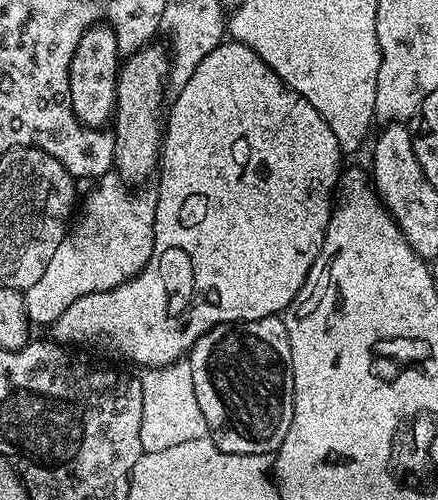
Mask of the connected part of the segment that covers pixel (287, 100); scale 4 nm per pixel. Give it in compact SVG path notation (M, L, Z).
M223 42L204 58L192 73L192 78L184 83L182 89L174 96L174 105L169 105L170 117L164 120L164 135L160 149L160 171L158 180L158 205L154 212L158 217L152 220L154 233L154 249L138 276L133 276L126 284L114 288L110 292L97 292L78 298L52 326L52 339L55 344L78 346L74 344L98 344L119 352L126 360L134 364L142 364L143 369L165 368L167 364L183 359L190 347L196 343L210 328L218 324L234 324L237 320L259 320L269 316L277 316L296 298L300 286L308 278L308 270L316 262L320 250L324 246L326 229L331 211L336 203L336 189L344 171L344 153L338 145L336 134L332 134L332 126L324 122L324 118L312 106L312 102L303 100L302 96L281 80L247 44Z

